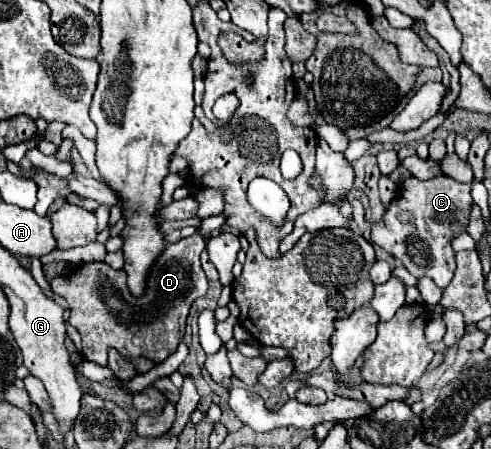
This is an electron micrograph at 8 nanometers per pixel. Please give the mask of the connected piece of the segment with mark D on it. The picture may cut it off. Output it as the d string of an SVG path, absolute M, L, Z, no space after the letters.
M199 232L179 242L165 244L165 250L149 270L145 292L139 298L127 288L127 272L113 270L105 262L81 264L71 276L53 278L53 292L63 296L71 308L69 324L81 334L83 356L95 364L107 366L109 348L119 350L123 356L145 356L155 362L163 362L173 354L183 338L191 304L207 292L207 276L199 262L205 244L207 240L203 240Z

